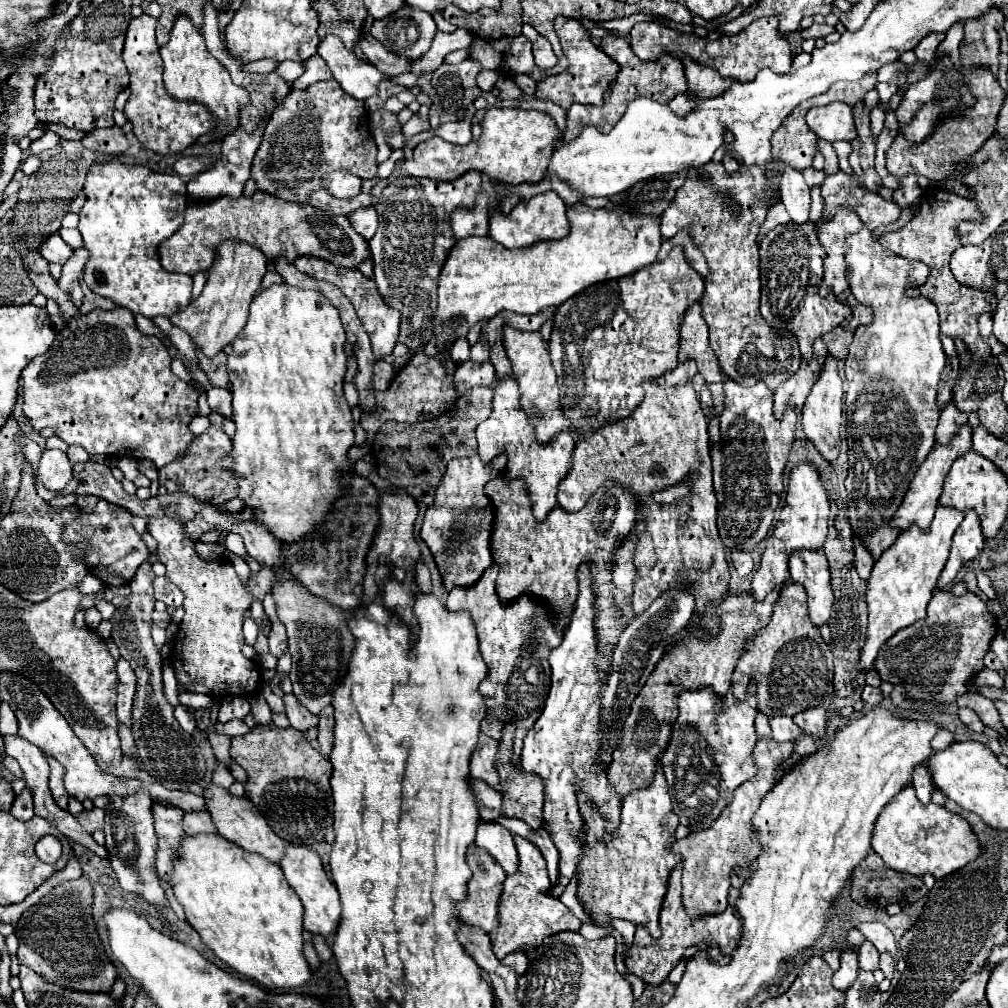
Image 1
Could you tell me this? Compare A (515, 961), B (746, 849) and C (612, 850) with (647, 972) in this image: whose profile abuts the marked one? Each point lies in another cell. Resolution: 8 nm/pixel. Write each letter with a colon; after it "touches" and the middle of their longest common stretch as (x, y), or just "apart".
A: apart
B: touches (685, 906)
C: touches (661, 906)

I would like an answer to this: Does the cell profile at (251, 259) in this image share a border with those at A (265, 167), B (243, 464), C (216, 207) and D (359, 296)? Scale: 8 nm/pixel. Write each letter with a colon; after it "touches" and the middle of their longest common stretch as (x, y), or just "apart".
A: apart
B: touches (247, 317)
C: touches (238, 240)
D: apart

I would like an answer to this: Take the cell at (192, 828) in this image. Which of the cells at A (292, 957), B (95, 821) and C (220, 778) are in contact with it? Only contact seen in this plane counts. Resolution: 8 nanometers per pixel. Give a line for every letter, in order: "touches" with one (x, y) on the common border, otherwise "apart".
A: touches (201, 833)
B: apart
C: apart

